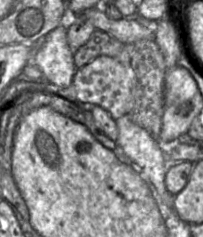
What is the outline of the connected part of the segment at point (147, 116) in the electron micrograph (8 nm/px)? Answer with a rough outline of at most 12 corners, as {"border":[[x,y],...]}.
{"border":[[95,29],[76,68],[109,56],[132,72],[135,124],[158,140],[167,67],[154,40]]}

